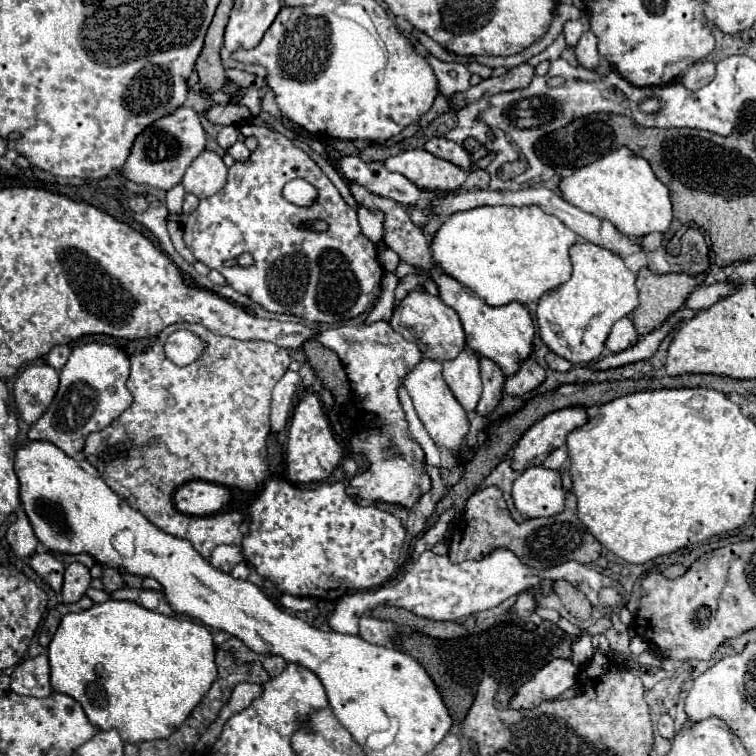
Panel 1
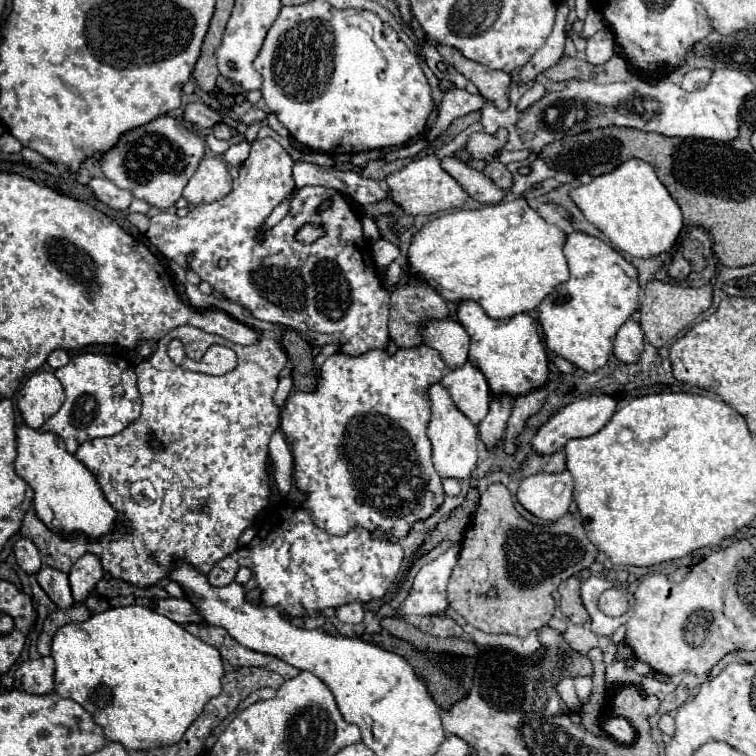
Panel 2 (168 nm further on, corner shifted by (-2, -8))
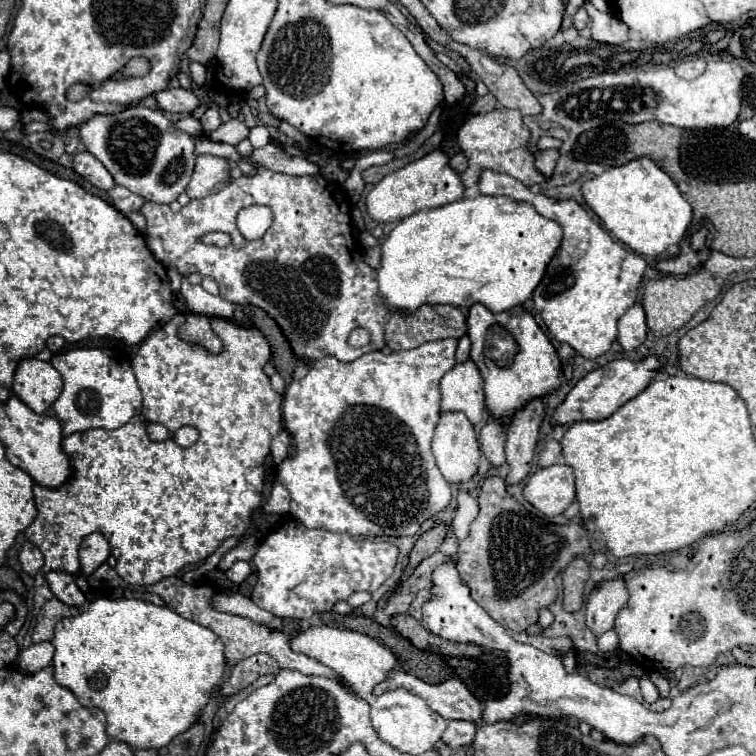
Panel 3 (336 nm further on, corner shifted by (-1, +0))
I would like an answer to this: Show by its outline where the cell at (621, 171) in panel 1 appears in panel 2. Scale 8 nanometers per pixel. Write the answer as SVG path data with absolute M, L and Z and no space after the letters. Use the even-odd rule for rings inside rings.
M637 158L623 162L609 174L595 176L589 184L573 188L569 198L615 248L631 254L633 258L651 258L661 252L669 252L683 228L683 216L677 202L657 180L653 166Z

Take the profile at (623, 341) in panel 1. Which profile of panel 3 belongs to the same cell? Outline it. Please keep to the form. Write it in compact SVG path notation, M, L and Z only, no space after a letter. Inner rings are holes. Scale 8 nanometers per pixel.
M634 304L620 320L618 320L618 342L626 352L636 350L646 340L646 316L642 304Z

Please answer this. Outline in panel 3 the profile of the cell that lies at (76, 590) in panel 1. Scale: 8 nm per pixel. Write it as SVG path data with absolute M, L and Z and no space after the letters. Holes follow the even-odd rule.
M100 532L86 536L80 546L80 574L90 576L108 558L108 554L110 554L108 540Z

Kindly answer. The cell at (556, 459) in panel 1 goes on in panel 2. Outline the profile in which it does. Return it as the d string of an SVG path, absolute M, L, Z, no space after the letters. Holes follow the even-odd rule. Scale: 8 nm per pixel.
M559 450L559 452L555 452L555 454L549 458L549 462L547 462L547 466L545 466L545 472L555 474L555 472L563 472L563 470L565 470L565 452Z

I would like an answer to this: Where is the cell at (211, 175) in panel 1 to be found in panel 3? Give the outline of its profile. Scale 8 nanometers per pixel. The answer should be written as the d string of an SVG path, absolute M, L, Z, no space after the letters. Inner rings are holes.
M198 156L196 168L186 188L190 198L204 198L208 194L220 192L230 182L230 166L218 156Z

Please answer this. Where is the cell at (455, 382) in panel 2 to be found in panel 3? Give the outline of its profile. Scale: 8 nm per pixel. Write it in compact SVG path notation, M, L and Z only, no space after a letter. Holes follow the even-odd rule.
M472 360L456 364L440 382L442 412L464 412L472 424L482 420L484 390L482 376Z

